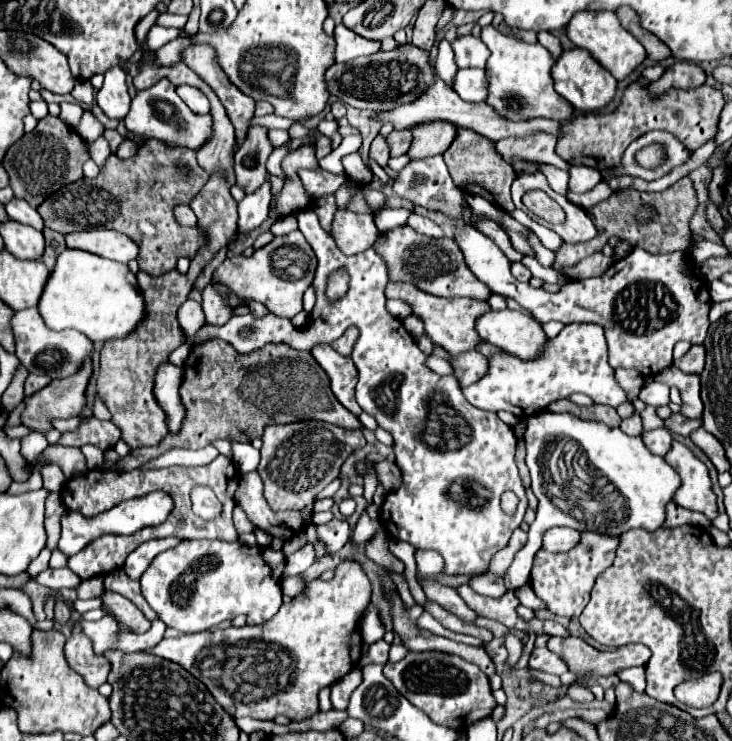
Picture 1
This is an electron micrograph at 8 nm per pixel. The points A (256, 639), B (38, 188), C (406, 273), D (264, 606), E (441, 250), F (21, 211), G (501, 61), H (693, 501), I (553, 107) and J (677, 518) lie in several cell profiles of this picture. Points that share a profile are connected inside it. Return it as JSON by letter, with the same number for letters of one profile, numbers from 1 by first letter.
{"A":1,"B":2,"C":3,"D":4,"E":3,"F":5,"G":6,"H":7,"I":6,"J":8}

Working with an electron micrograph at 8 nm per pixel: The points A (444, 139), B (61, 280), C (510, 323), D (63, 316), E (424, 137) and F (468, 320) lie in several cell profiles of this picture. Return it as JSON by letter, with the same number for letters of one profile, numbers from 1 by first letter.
{"A":1,"B":2,"C":3,"D":2,"E":1,"F":4}

